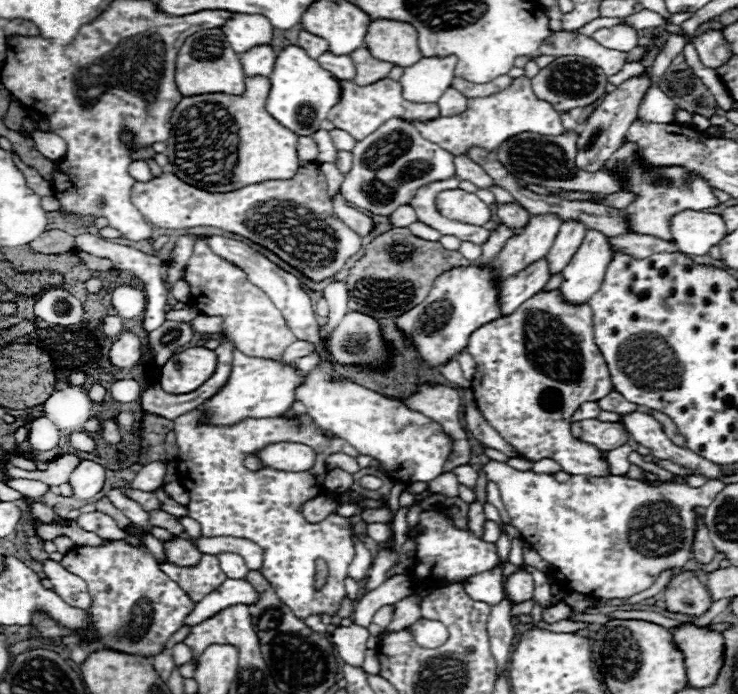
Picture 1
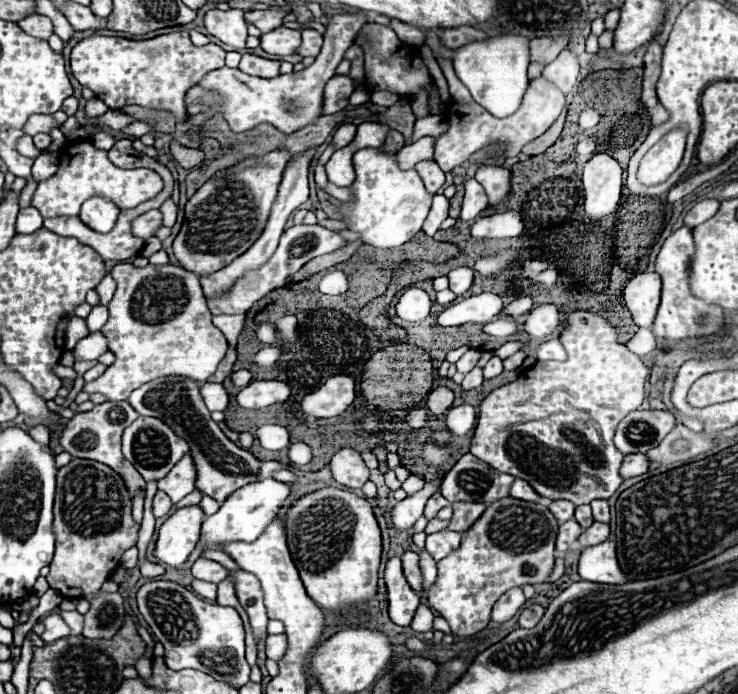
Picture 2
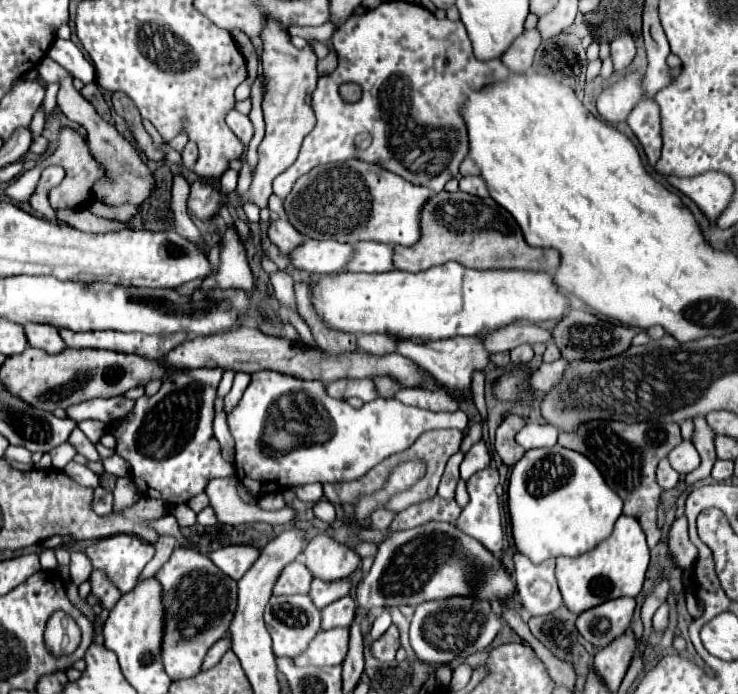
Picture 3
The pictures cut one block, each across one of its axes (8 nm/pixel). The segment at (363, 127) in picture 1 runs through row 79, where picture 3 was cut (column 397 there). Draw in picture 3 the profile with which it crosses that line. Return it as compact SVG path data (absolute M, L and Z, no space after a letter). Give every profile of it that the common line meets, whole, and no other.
M374 378L374 384L380 390L380 398L390 398L396 390L400 390L400 386L388 378Z

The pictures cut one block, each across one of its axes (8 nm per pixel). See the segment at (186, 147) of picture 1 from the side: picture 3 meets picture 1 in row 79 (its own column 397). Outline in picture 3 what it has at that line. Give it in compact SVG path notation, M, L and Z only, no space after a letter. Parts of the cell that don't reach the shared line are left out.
M466 192L434 194L422 210L422 238L414 246L394 248L394 266L398 270L422 272L426 268L446 264L450 260L468 268L532 268L556 272L560 252L552 248L532 248L526 244L516 220L492 198L478 198Z

